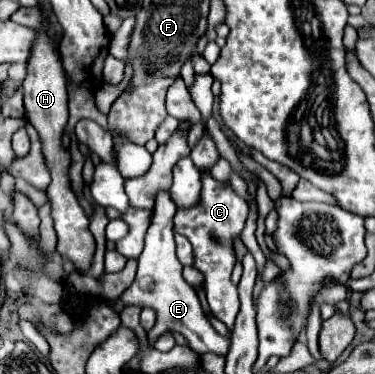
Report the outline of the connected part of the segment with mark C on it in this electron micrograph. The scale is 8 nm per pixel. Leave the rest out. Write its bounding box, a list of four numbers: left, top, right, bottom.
[175,173,247,334]

